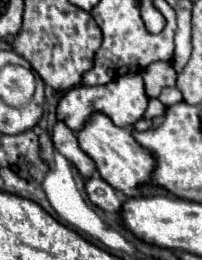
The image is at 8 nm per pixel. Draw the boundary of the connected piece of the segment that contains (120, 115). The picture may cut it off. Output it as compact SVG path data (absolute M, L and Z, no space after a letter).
M130 73L128 77L118 77L108 85L100 85L100 87L78 85L70 89L58 103L58 119L62 119L74 133L78 133L94 113L104 113L106 117L112 119L116 127L130 127L132 123L144 117L146 107L148 107L148 97L144 93L142 77L138 73Z

